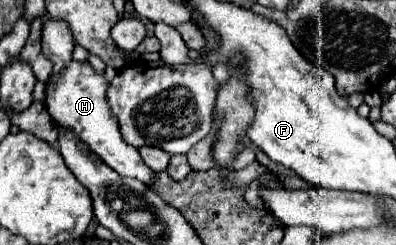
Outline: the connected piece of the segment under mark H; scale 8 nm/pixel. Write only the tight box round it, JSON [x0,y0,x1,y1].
[47,62,155,184]

